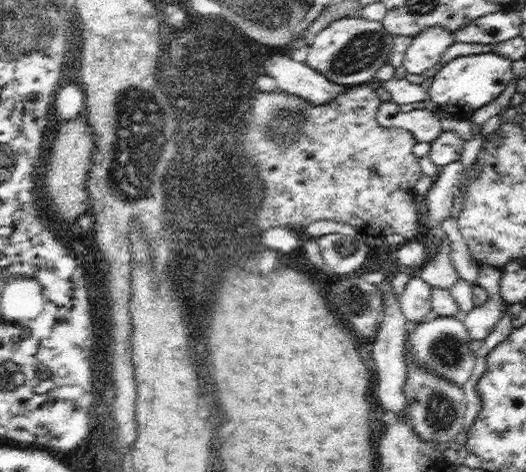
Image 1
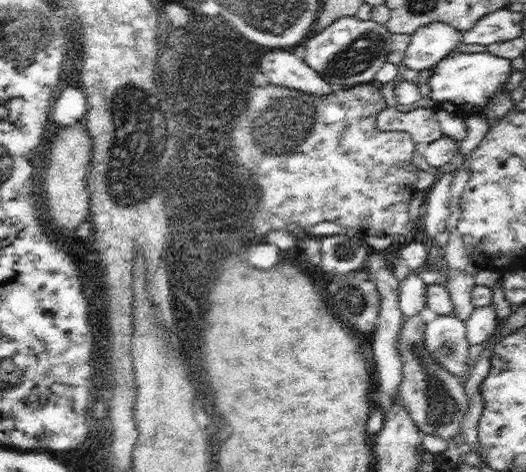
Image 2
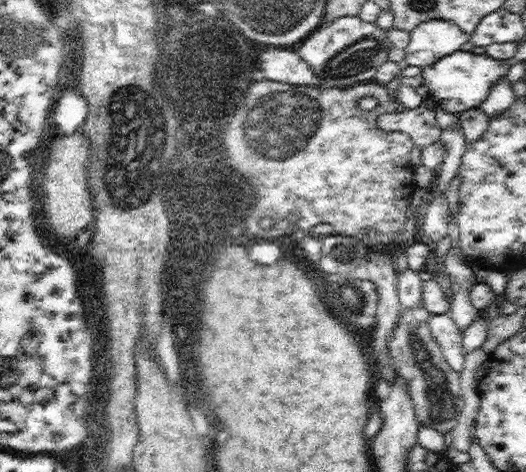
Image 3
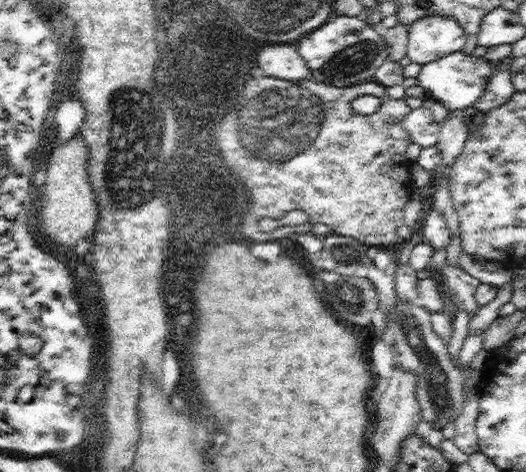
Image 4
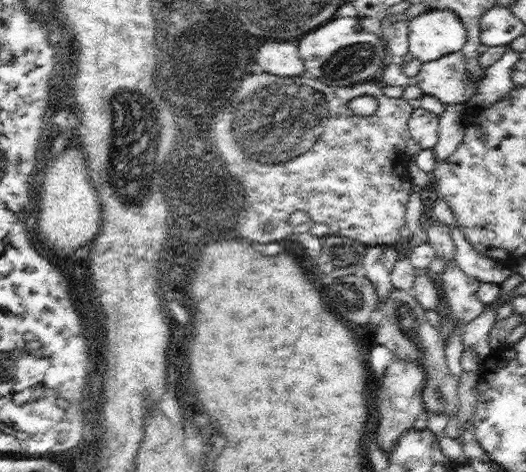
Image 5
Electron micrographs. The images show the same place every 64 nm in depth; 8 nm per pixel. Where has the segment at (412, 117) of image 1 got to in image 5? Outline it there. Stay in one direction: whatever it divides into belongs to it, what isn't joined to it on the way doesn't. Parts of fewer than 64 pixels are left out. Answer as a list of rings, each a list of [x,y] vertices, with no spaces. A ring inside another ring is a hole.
[[[417,108],[411,112],[411,118],[407,122],[409,138],[413,138],[421,150],[433,150],[433,146],[439,140],[439,118],[423,108]]]

